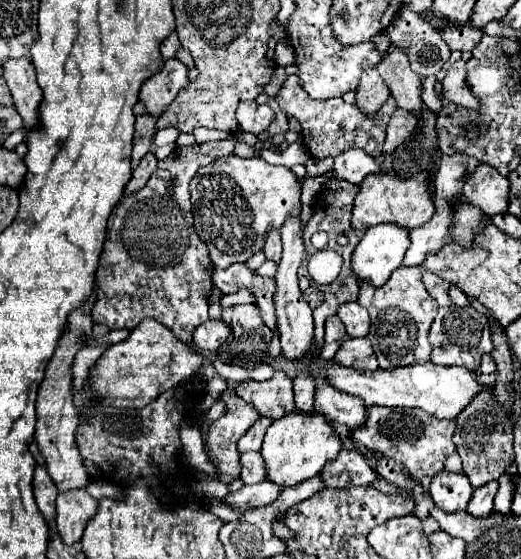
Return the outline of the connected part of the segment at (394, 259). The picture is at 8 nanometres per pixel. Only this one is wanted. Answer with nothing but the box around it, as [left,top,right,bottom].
[351,225,407,287]

